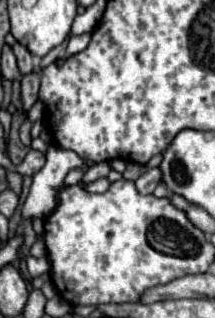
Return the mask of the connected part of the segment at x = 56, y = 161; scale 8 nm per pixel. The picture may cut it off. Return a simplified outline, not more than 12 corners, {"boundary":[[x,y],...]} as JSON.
{"boundary":[[50,145],[34,175],[22,217],[42,219],[56,205],[66,173],[93,161]]}

